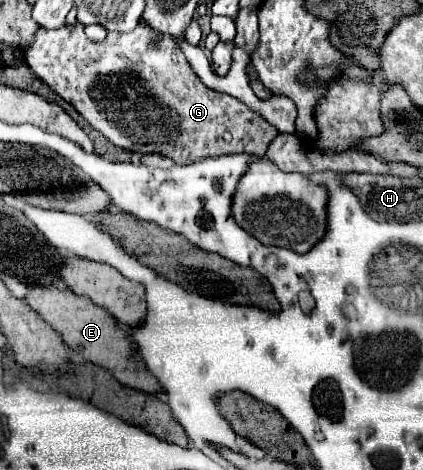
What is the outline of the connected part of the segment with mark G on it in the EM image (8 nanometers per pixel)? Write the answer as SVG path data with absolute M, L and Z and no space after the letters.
M77 22L77 26L63 26L63 28L57 28L57 30L45 30L41 28L37 32L37 38L35 42L25 50L25 62L27 66L31 68L31 72L35 76L39 76L55 94L59 94L65 102L73 104L77 108L77 112L95 128L99 130L111 144L119 146L119 148L125 148L129 152L139 152L139 154L147 154L147 152L157 152L157 154L163 154L167 158L171 158L175 164L191 164L191 162L199 162L203 158L209 158L209 156L221 156L221 154L231 154L231 152L247 152L247 154L257 154L257 156L263 156L269 142L277 136L277 128L271 126L261 114L253 112L251 108L247 108L243 102L239 102L237 98L229 96L229 94L223 94L223 92L215 92L211 88L207 88L191 70L189 62L185 60L183 52L179 50L179 46L173 42L173 38L149 28L147 24L139 22L135 30L131 32L109 32L107 38L103 42L91 42L85 32L83 32L83 26Z

